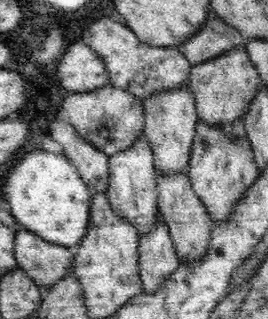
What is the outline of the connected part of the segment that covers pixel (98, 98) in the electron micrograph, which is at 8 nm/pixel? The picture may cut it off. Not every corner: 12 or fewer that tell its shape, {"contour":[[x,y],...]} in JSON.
{"contour":[[113,85],[60,107],[107,157],[141,139],[141,99]]}

